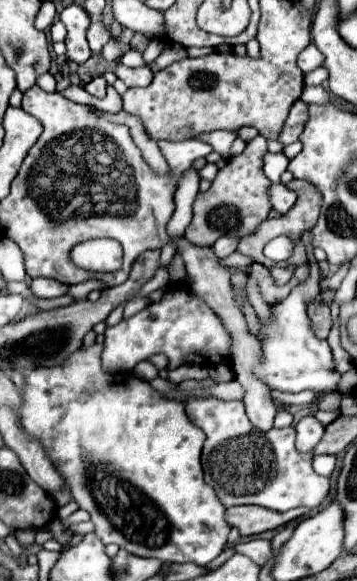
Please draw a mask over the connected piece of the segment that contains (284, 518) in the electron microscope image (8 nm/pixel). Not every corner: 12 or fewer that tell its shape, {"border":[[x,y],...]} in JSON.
{"border":[[255,505],[229,507],[225,519],[243,537],[307,515],[307,507],[277,513]]}

